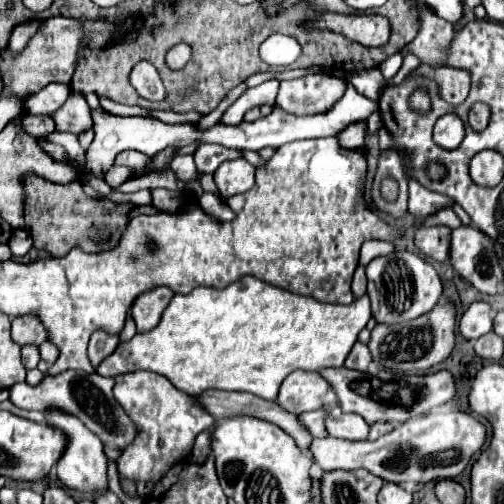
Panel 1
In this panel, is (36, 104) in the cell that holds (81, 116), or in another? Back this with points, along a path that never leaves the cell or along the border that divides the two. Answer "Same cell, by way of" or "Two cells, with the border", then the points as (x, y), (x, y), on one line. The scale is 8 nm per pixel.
Two cells, with the border (50, 116), (53, 112), (55, 112), (56, 109), (59, 109), (63, 104), (66, 104), (66, 101), (69, 99), (70, 91)

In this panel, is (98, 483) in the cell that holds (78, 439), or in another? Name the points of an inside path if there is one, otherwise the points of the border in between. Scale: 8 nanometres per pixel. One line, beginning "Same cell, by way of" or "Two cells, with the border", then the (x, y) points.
Same cell, by way of (86, 470)

